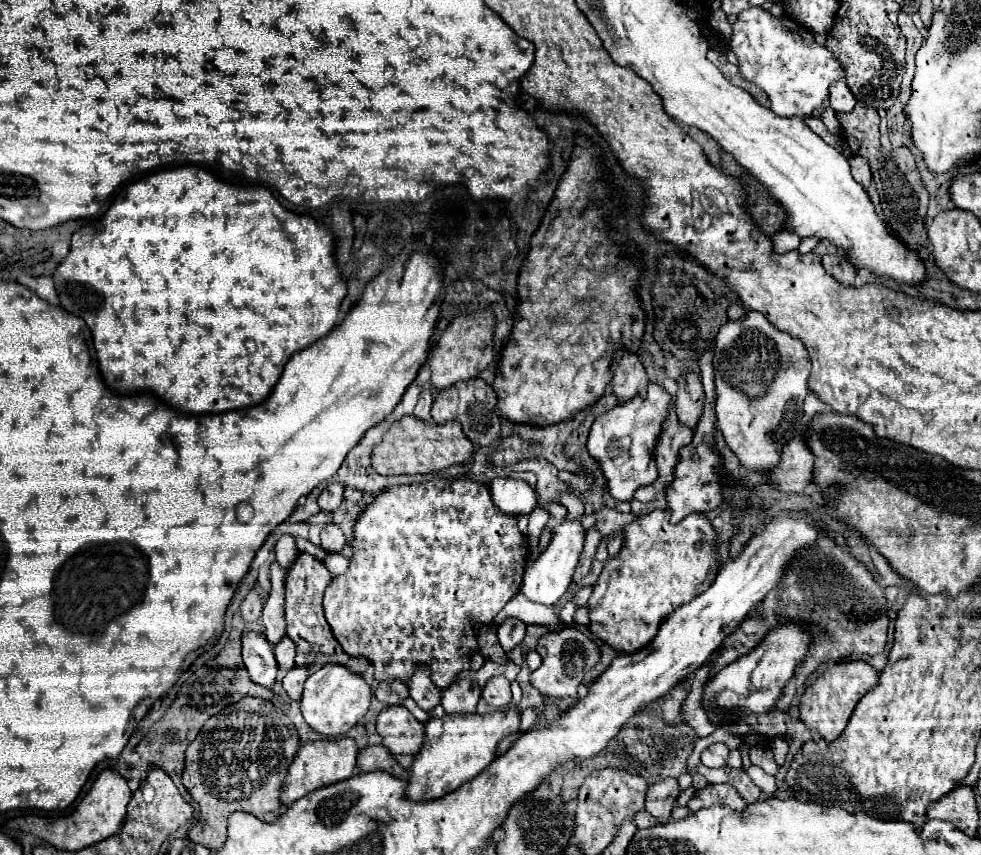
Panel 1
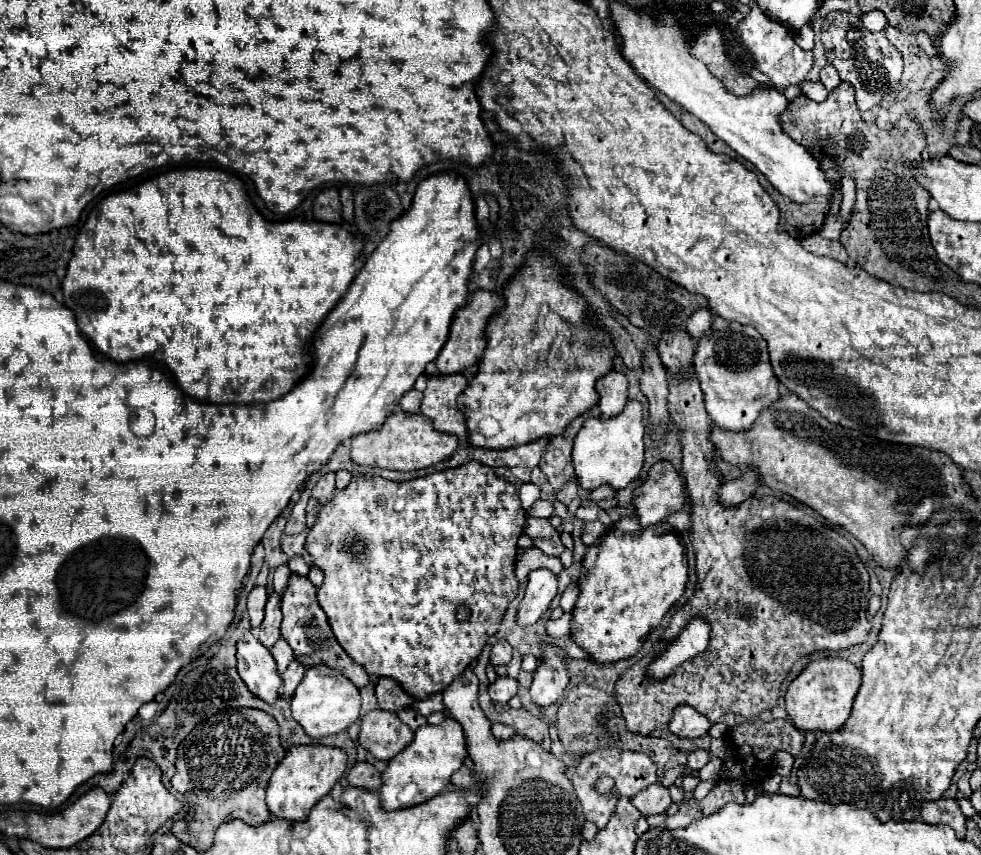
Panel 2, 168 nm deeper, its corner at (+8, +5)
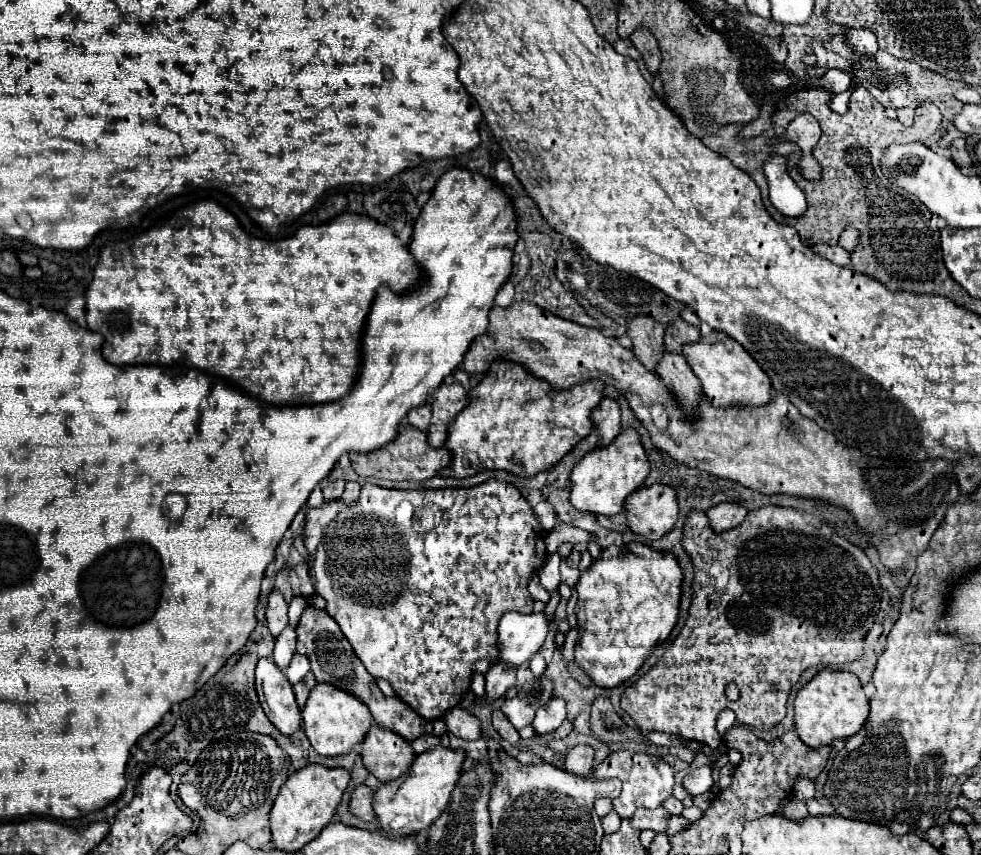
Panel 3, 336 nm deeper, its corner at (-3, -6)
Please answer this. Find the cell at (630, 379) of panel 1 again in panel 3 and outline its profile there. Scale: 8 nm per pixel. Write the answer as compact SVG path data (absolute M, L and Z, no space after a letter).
M605 397L599 407L597 407L597 413L591 415L595 427L599 429L601 437L603 437L603 445L611 443L619 433L621 433L621 407L619 407L619 401L617 399L611 399L611 397Z

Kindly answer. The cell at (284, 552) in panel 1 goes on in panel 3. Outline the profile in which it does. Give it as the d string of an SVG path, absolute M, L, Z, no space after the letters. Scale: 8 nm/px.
M295 595L289 603L289 625L295 627L297 621L299 621L299 615L303 613L303 607L307 605L307 601L301 597L301 595Z

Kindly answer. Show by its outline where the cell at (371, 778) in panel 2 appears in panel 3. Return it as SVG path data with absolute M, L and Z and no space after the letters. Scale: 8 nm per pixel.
M359 785L359 787L355 787L355 791L353 791L349 809L351 809L355 815L363 817L367 823L373 823L375 827L379 827L379 819L377 819L375 811L373 811L373 797L375 797L375 791L373 791L373 789L369 789L367 785Z

